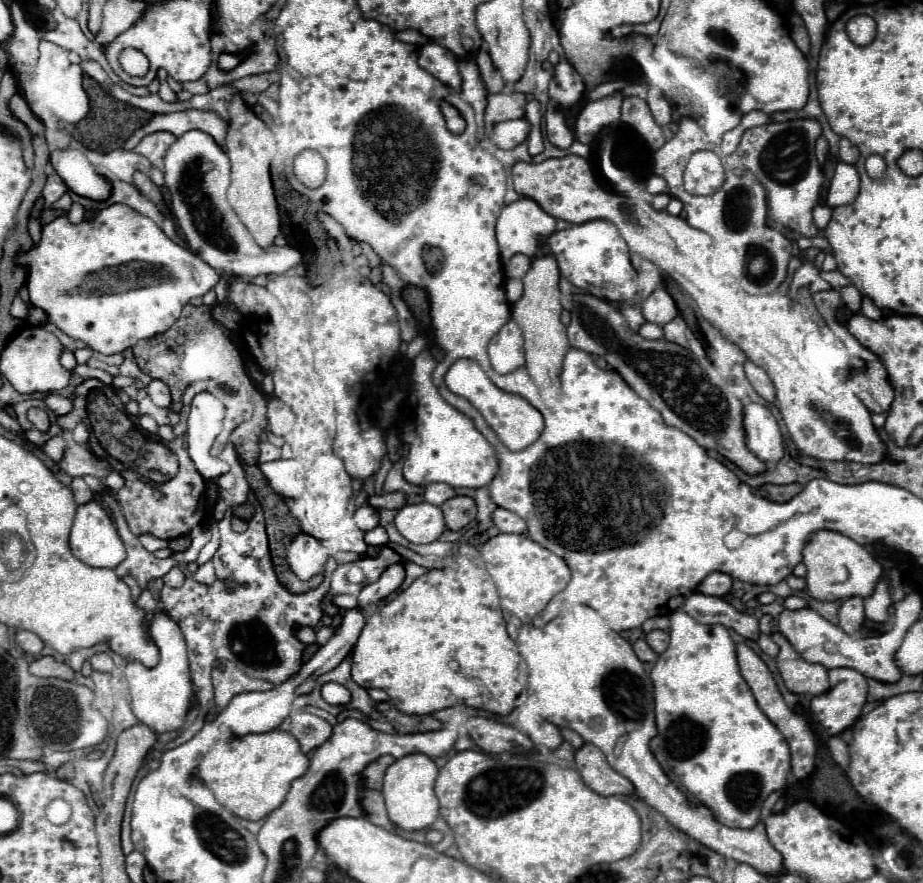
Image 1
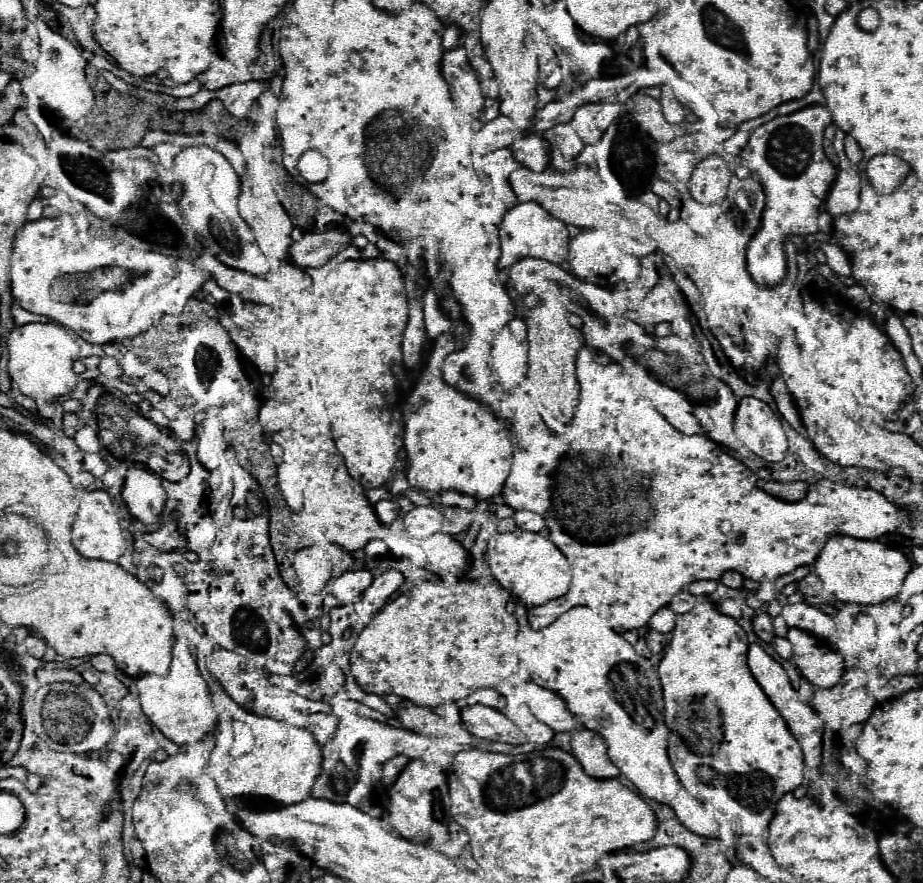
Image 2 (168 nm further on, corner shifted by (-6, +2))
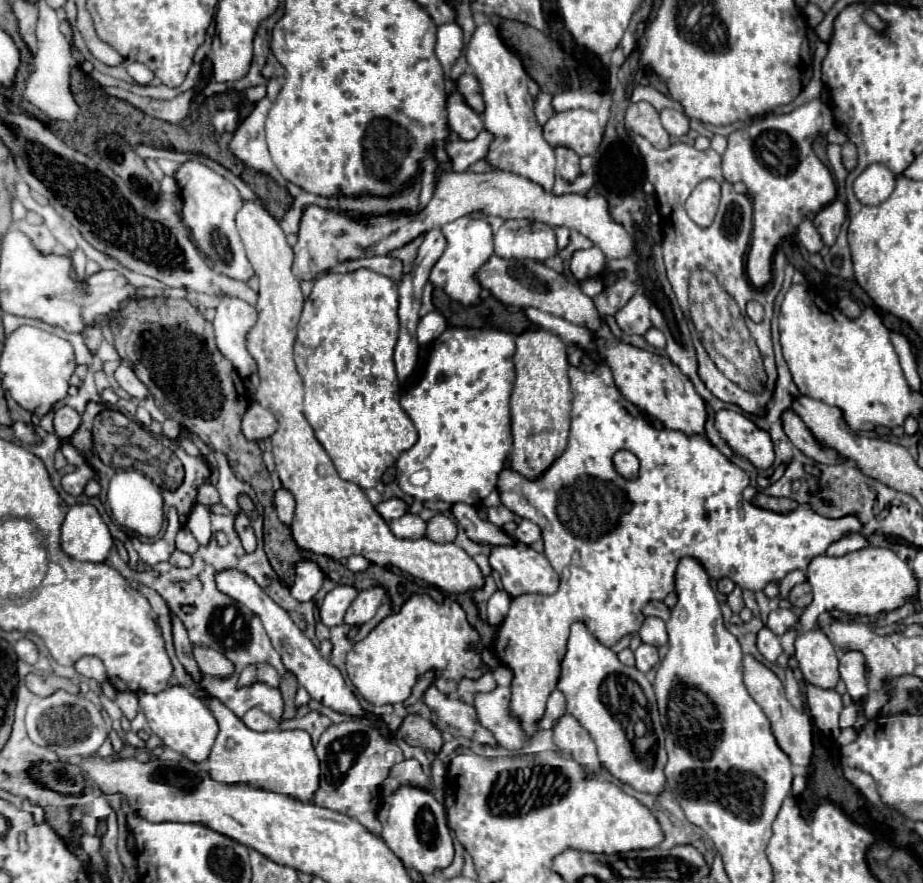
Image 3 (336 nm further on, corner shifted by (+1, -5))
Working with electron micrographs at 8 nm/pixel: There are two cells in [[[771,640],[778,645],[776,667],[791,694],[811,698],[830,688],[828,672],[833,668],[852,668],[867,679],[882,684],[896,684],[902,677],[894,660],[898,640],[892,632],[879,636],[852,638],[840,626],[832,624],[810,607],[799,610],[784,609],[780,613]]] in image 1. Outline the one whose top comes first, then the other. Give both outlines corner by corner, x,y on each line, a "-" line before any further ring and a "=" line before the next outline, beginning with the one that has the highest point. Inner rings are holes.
810,607
799,610
784,609
775,624
775,630
780,631
786,637
786,640
806,662
820,664
829,671
833,668
852,668
867,679
882,684
900,682
902,674
894,660
900,642
892,636
892,632
886,632
886,634
876,637
852,638
840,626
832,624
=
774,630
771,640
778,645
776,667
783,683
791,694
811,698
830,688
829,670
820,664
803,660
780,631

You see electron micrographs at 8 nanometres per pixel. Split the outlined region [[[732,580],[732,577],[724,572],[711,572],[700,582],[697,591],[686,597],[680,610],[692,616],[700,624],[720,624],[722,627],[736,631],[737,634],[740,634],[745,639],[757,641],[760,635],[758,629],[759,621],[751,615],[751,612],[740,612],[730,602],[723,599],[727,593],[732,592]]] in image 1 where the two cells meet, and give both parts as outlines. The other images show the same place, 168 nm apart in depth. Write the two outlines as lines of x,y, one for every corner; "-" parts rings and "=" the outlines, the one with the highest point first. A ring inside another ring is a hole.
711,572
700,582
697,591
702,595
724,597
732,592
732,580
732,577
724,572
=
695,591
686,597
680,610
692,616
700,624
720,624
736,631
745,639
757,641
759,638
759,621
749,611
736,610
723,597
702,595

